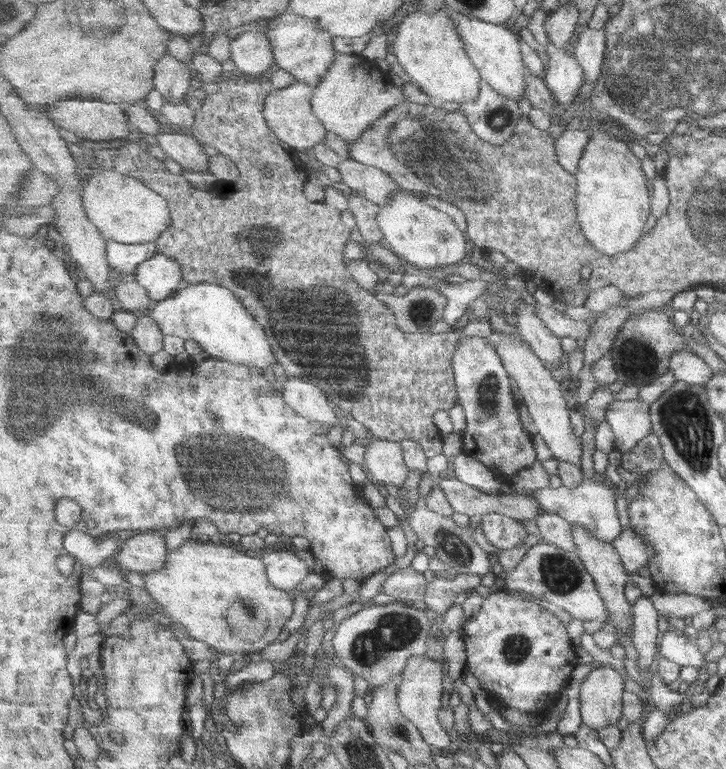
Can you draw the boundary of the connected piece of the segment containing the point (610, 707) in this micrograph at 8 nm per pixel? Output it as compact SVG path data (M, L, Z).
M609 665L588 673L579 692L582 721L595 730L617 724L624 716L625 680Z

